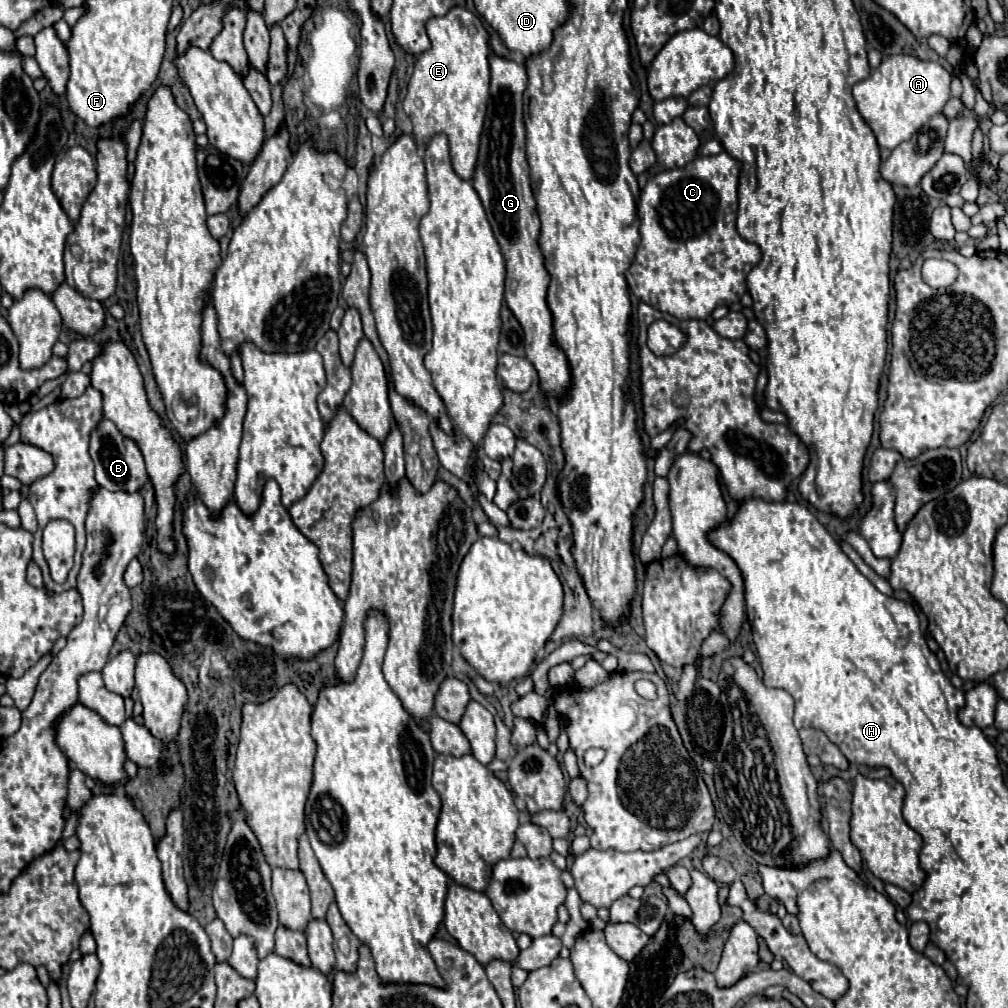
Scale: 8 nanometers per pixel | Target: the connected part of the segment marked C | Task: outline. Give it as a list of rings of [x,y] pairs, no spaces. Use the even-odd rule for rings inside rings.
[[[726,151],[718,153],[718,155],[710,155],[710,157],[704,157],[704,155],[698,155],[694,161],[690,161],[686,167],[682,169],[668,169],[668,171],[662,171],[658,175],[654,175],[646,187],[642,189],[642,195],[640,195],[640,203],[638,203],[638,215],[640,215],[640,235],[642,235],[642,243],[636,251],[636,257],[630,265],[630,269],[626,271],[626,281],[632,289],[632,293],[652,305],[654,309],[662,311],[662,313],[670,313],[678,319],[706,319],[708,315],[712,315],[712,311],[718,307],[718,305],[730,305],[734,301],[740,301],[740,297],[746,293],[746,277],[748,273],[758,265],[760,261],[760,247],[756,243],[750,243],[746,239],[740,237],[740,233],[736,231],[736,209],[738,209],[738,173],[740,173],[740,163],[736,159],[732,159],[730,155],[726,155]]]

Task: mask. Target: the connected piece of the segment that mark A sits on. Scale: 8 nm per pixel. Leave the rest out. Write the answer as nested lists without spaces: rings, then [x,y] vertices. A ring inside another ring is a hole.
[[[890,55],[868,79],[854,85],[852,95],[860,115],[874,131],[878,145],[894,149],[944,109],[950,99],[950,79],[950,73],[940,63],[922,61],[912,55]]]

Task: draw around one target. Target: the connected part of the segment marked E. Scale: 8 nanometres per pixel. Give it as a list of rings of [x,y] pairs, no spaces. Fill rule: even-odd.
[[[452,7],[444,17],[432,17],[426,31],[432,47],[416,59],[404,111],[414,125],[418,143],[428,143],[436,133],[446,133],[454,171],[462,179],[472,179],[490,95],[490,33],[482,19],[466,7]]]

